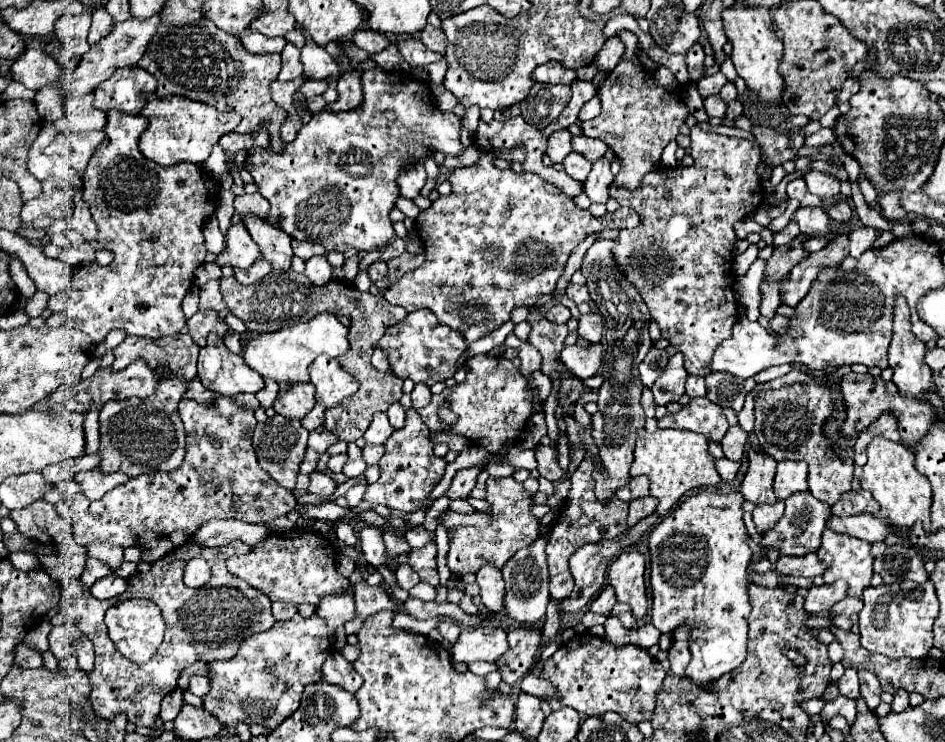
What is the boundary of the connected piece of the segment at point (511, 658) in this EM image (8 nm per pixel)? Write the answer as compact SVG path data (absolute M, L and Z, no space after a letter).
M517 627L507 631L509 651L503 653L501 659L497 659L497 667L503 675L503 681L515 685L531 671L541 647L541 637L543 631L533 627Z

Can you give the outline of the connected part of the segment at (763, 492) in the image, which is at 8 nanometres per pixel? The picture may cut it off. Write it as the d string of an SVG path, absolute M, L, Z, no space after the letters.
M749 449L749 461L751 463L739 491L747 501L755 505L775 503L777 501L777 497L773 495L773 475L777 465L775 459L765 453L757 453L755 449Z

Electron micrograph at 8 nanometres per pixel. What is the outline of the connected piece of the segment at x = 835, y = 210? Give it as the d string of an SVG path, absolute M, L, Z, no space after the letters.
M841 201L841 203L831 205L831 207L827 209L827 215L829 215L833 221L837 221L837 223L847 223L847 221L851 219L851 207L849 207L845 201Z

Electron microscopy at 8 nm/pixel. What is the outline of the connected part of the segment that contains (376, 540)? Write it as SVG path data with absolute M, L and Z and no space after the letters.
M365 527L359 533L359 541L361 541L361 551L365 555L365 561L375 569L379 569L381 565L389 565L391 561L397 561L401 565L401 563L407 563L409 559L409 553L401 553L397 557L391 557L387 553L385 543L383 543L383 529Z

